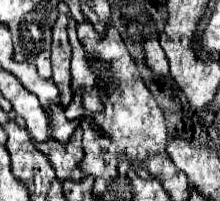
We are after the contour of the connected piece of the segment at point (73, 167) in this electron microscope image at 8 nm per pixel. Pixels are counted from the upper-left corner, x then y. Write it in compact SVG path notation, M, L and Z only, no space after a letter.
M79 126L73 132L73 138L69 138L67 144L61 144L53 138L45 140L45 142L37 142L33 140L35 148L39 148L53 164L57 178L61 182L65 180L73 180L73 182L81 182L85 178L85 172L79 168L85 152L83 152L83 144L81 144L81 136L83 136L83 128Z

